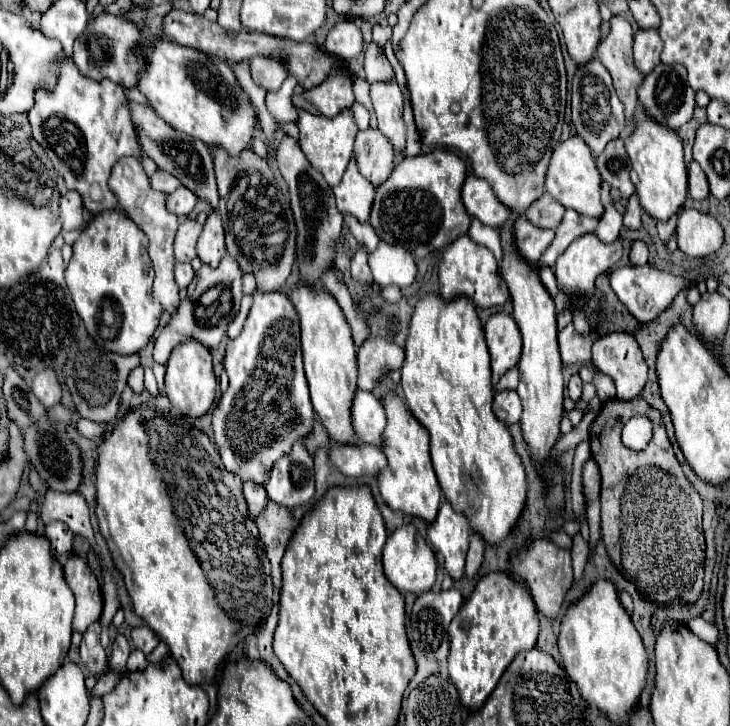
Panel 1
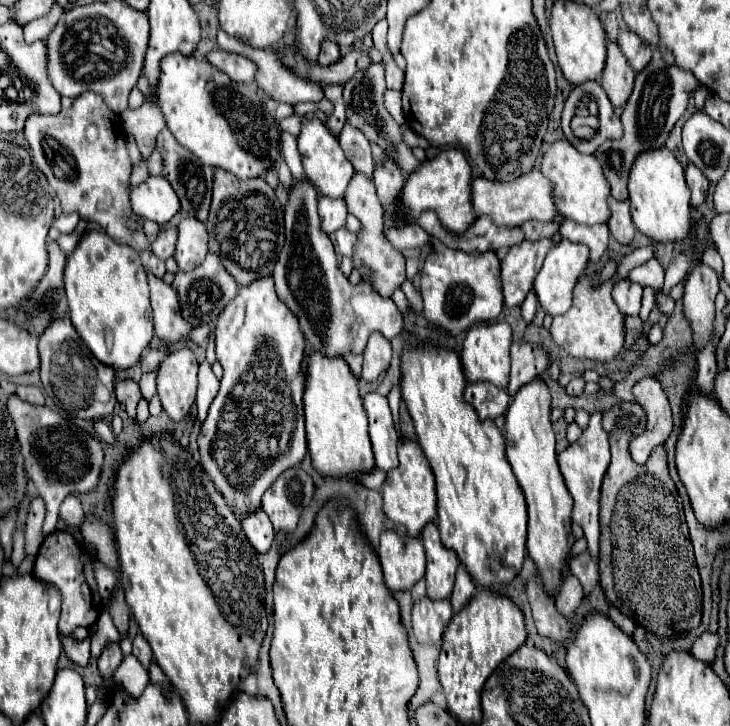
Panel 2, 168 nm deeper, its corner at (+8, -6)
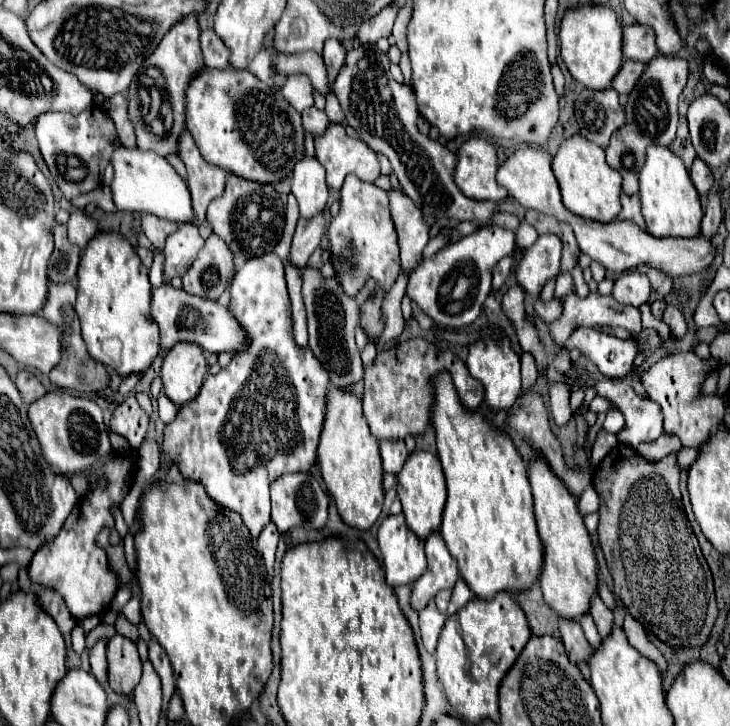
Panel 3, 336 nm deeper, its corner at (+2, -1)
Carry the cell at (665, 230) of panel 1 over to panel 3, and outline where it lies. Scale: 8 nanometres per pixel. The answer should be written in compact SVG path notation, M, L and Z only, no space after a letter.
M562 273L556 281L556 293L558 297L564 299L564 313L562 319L552 327L552 335L556 339L558 345L562 345L578 327L622 327L630 333L640 333L642 331L642 323L640 323L640 311L628 305L620 305L616 299L612 299L612 295L600 295L600 293L590 293L586 297L578 297L578 293L574 291L574 281L568 273Z

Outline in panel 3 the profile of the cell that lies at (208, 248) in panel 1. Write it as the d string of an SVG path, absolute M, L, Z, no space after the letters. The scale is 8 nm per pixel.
M182 223L180 229L174 235L170 235L170 239L166 239L166 281L172 277L184 277L204 243L206 241L202 239L196 223Z

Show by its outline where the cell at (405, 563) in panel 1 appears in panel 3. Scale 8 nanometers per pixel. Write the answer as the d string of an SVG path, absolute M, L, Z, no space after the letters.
M402 515L384 519L378 529L378 543L388 585L410 585L426 571L424 541L406 527Z

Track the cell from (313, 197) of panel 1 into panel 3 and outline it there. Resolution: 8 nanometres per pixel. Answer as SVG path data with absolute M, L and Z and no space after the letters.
M302 267L302 297L308 313L308 347L330 375L330 383L336 387L350 387L364 377L360 351L354 341L354 333L360 327L362 305L374 295L376 287L368 279L366 285L356 293L348 295L336 277L326 279L318 267Z

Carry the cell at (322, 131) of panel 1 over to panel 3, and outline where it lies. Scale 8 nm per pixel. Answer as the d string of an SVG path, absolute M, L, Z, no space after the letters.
M330 123L328 129L324 131L324 135L316 137L314 139L314 147L316 147L316 159L324 165L326 169L326 183L330 189L334 191L340 191L342 189L342 183L344 183L344 177L348 173L354 173L358 175L362 181L368 181L372 183L378 175L380 175L380 165L378 165L378 159L376 159L376 153L366 147L362 141L354 141L346 135L344 127L342 125L336 125L336 123Z

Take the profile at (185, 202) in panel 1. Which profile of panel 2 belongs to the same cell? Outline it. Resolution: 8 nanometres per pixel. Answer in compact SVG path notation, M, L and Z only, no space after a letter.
M148 176L142 184L130 188L130 206L140 218L152 220L156 224L166 224L180 210L180 200L164 176Z

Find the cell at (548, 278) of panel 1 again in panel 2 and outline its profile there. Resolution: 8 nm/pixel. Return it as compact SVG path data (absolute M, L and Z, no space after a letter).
M528 292L528 296L524 298L524 304L520 306L522 310L522 318L524 320L534 320L534 314L536 314L536 308L538 308L538 302L536 302L536 296L532 292Z

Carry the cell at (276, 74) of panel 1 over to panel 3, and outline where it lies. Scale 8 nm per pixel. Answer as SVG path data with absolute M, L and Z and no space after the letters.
M212 29L202 31L200 45L202 45L202 55L204 55L204 67L208 67L208 69L232 67L230 65L232 51L222 43L222 39Z

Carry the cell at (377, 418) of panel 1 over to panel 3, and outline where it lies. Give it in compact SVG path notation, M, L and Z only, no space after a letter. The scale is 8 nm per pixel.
M382 441L380 453L382 453L384 471L388 471L388 473L398 473L402 469L402 463L408 457L404 441Z

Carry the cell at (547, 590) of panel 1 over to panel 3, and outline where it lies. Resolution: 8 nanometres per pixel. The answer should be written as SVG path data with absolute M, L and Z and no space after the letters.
M558 619L558 629L560 629L560 639L566 647L566 653L570 657L572 663L578 663L578 661L586 661L594 647L586 641L584 633L582 633L582 627L578 625L576 619Z

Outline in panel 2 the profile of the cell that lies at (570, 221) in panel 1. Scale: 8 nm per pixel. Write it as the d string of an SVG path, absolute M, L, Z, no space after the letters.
M522 240L520 244L512 246L508 256L500 262L504 304L508 308L522 304L522 300L530 292L532 282L534 282L536 274L540 272L542 260L550 248L552 248L550 240L538 240L538 242Z

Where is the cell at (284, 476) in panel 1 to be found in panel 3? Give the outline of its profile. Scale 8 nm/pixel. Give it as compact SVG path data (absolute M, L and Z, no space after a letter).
M292 473L276 479L270 485L270 497L272 497L272 521L276 523L280 533L298 525L306 529L322 529L326 525L328 495L322 491L320 483L312 473Z

